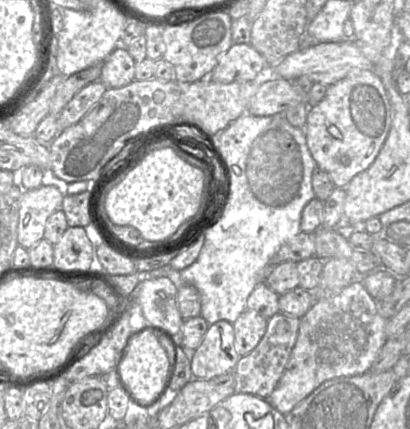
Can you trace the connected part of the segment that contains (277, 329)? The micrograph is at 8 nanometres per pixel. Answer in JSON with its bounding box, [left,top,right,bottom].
[235,312,300,399]

